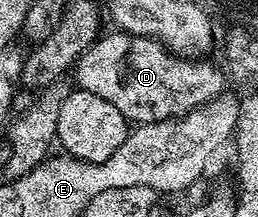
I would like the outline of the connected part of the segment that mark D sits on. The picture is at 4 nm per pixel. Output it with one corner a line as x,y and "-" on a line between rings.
112,30
93,41
75,61
75,84
82,92
99,94
134,125
174,120
226,91
225,76
209,58
186,58
147,36

